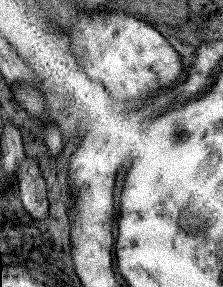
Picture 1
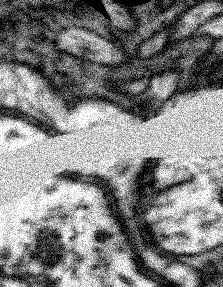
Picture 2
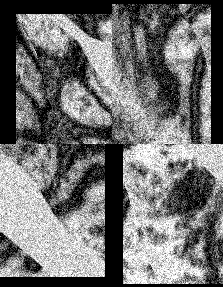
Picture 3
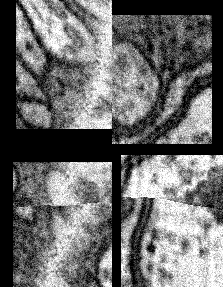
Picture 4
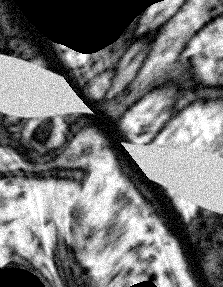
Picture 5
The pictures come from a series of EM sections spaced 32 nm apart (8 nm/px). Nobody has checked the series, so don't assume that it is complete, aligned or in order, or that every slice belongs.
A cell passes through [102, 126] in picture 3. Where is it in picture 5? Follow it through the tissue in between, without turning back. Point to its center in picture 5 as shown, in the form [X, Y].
[139, 125]

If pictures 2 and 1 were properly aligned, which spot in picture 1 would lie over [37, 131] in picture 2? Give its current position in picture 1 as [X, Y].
[124, 225]

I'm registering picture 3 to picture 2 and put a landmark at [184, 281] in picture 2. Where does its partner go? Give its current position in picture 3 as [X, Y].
[83, 160]

